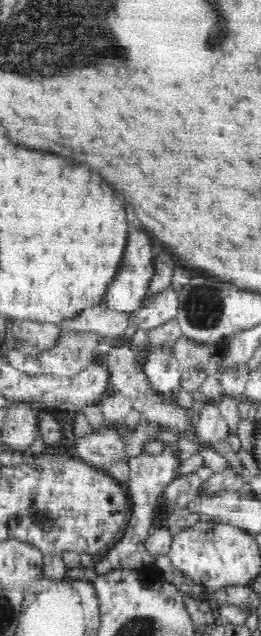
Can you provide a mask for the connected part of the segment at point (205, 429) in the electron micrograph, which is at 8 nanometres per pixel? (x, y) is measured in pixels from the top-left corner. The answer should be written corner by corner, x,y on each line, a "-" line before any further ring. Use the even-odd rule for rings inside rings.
214,399
196,406
194,416
195,435
209,445
218,445
231,433

